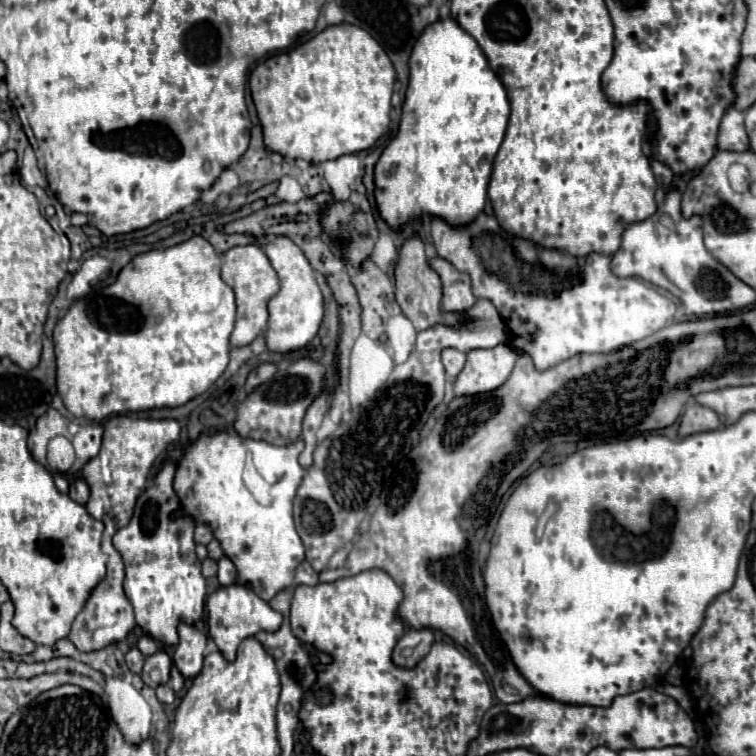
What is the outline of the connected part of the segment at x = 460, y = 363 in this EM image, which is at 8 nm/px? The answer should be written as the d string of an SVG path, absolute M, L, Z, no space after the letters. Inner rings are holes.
M445 349L441 359L443 359L445 371L447 371L447 375L451 379L455 379L463 371L463 367L465 367L465 353L461 353L457 349Z

